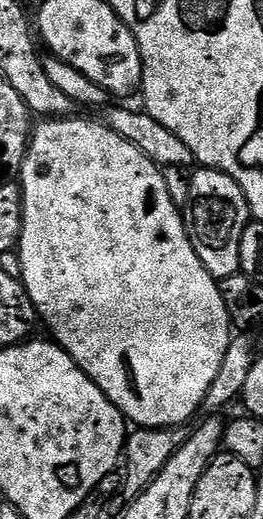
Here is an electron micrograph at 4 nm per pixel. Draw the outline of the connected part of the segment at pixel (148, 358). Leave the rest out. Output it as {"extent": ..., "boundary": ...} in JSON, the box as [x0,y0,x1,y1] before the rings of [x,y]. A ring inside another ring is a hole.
{"extent":[18,117,234,427],"boundary":[[[52,117],[31,132],[28,155],[18,176],[24,193],[24,224],[18,252],[24,274],[22,282],[28,290],[30,301],[36,307],[37,316],[52,330],[51,338],[63,347],[77,365],[106,393],[106,397],[120,410],[129,424],[142,427],[179,427],[204,406],[206,393],[222,369],[226,349],[234,338],[230,313],[226,313],[226,301],[222,301],[219,282],[202,265],[198,253],[184,227],[181,208],[174,205],[166,189],[164,172],[150,157],[146,157],[130,141],[118,137],[103,122],[77,117]]]}

